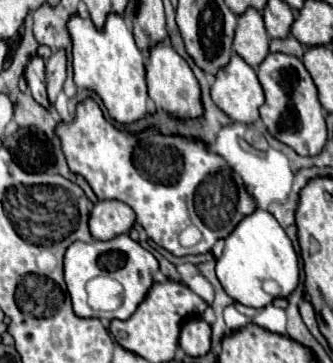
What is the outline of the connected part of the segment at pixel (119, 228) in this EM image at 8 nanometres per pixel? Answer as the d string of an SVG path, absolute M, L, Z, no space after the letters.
M100 200L90 210L88 226L96 240L108 240L116 234L126 234L134 224L134 210L118 200Z

